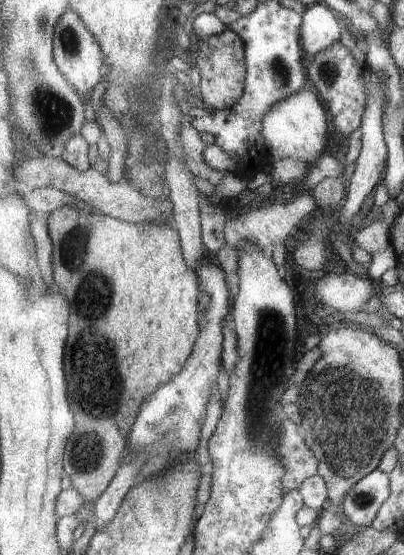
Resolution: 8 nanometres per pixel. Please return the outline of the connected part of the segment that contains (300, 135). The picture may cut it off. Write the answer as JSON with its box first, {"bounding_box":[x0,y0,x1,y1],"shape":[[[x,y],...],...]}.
{"bounding_box":[264,89,330,165],"shape":[[[302,89],[290,97],[286,97],[284,101],[280,101],[276,107],[272,107],[272,111],[266,115],[264,119],[264,133],[266,133],[266,141],[275,159],[298,159],[304,161],[308,165],[315,165],[320,159],[316,159],[316,155],[321,158],[322,153],[326,155],[326,147],[330,149],[328,143],[328,111],[322,105],[320,97],[310,91],[310,89]]]}

